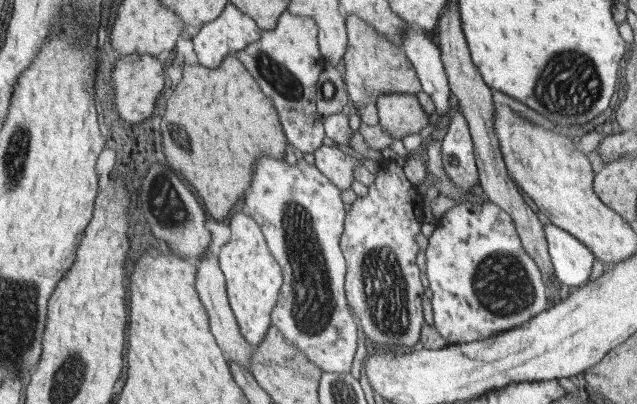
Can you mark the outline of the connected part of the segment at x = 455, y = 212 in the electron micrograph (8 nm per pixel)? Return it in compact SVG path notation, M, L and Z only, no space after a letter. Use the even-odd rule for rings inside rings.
M464 201L455 204L438 220L425 251L426 274L432 294L434 326L452 346L482 341L520 326L550 307L543 273L523 249L512 217L497 204Z

